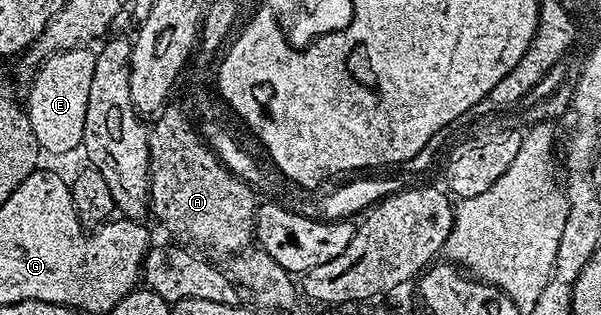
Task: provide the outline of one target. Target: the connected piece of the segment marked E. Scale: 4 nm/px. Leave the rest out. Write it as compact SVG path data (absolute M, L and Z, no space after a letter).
M76 46L73 49L61 49L44 60L33 72L28 101L26 97L26 112L31 130L41 149L51 152L63 152L83 142L85 131L86 105L89 102L91 80L94 77L94 63L97 52L89 46Z

